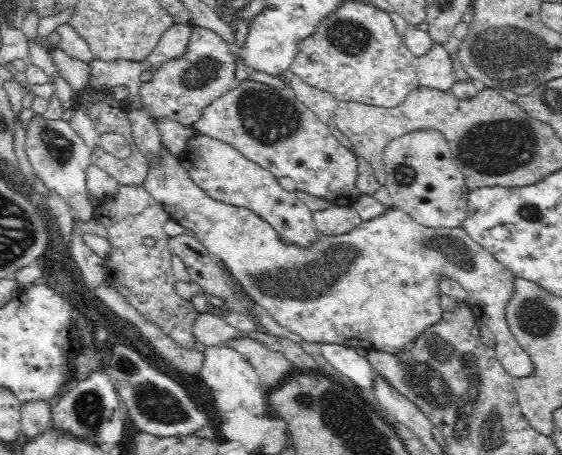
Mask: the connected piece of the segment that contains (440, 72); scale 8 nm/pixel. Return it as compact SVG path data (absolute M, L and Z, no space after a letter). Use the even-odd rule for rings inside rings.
M440 43L435 44L427 54L416 58L416 71L420 84L433 90L449 92L459 82L450 54Z

